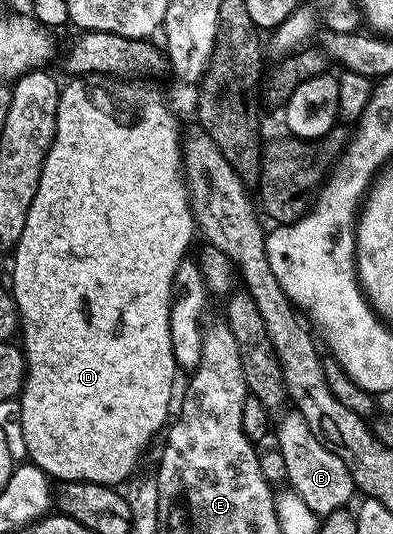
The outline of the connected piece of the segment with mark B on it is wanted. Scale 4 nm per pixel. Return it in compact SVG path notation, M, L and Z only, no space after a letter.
M296 410L290 412L281 422L281 426L276 427L277 448L281 451L281 460L285 463L285 472L289 475L288 487L296 492L297 496L303 500L307 510L311 511L318 518L332 515L333 512L342 511L345 504L352 496L355 496L353 479L343 462L315 434L311 434L311 426L303 422L303 418Z

